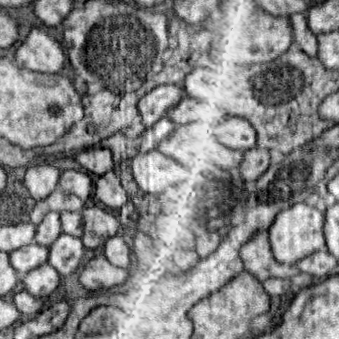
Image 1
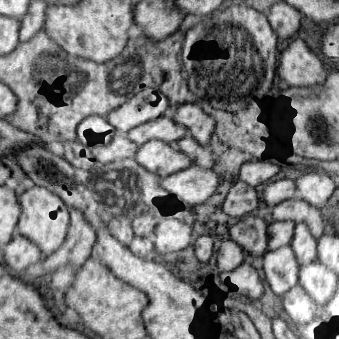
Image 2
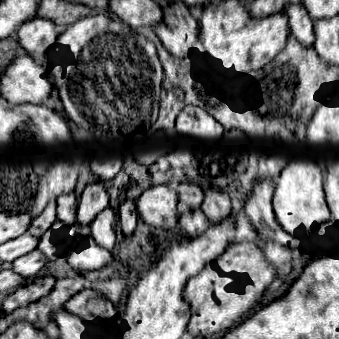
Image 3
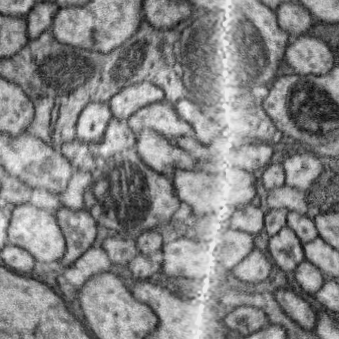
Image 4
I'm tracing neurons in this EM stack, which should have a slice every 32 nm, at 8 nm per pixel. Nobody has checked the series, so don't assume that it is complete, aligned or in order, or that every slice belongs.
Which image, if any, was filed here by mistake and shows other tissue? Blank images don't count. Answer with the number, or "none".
none

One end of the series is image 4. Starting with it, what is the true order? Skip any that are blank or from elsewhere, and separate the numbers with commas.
4, 3, 2, 1

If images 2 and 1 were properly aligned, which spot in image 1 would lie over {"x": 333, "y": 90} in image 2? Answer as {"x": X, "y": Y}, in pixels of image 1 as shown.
{"x": 8, "y": 75}

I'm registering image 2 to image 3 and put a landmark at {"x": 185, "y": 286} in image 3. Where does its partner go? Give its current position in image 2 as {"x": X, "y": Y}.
{"x": 149, "y": 295}

